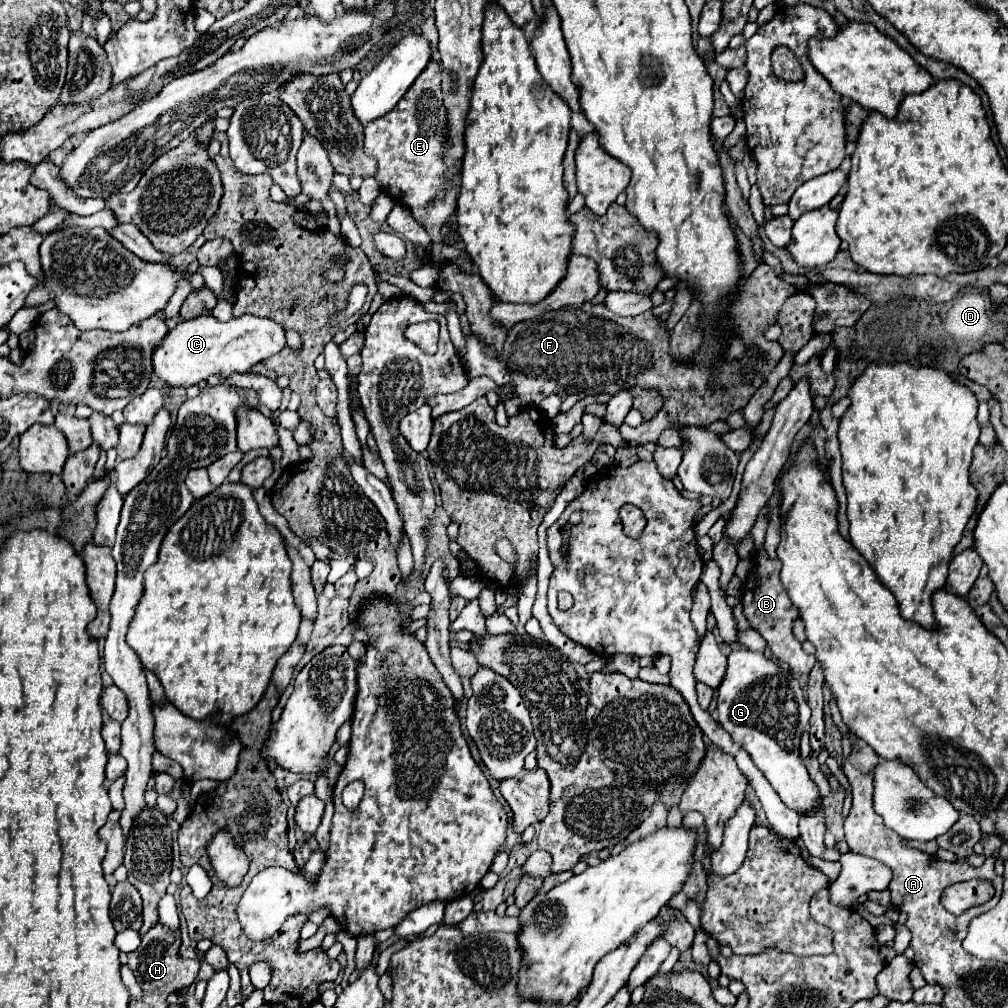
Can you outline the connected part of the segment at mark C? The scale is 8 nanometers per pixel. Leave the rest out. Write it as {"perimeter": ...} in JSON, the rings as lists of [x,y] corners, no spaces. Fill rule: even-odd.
{"perimeter":[[[245,314],[229,322],[219,322],[213,316],[199,316],[193,320],[181,320],[165,334],[153,350],[153,374],[169,386],[189,388],[207,380],[211,374],[227,378],[233,372],[247,372],[253,364],[273,356],[283,346],[285,330],[273,320]]]}

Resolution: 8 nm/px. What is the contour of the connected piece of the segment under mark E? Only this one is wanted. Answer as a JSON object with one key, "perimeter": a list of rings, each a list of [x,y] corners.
{"perimeter":[[[431,62],[427,68],[417,76],[413,86],[405,92],[405,96],[399,100],[399,104],[389,112],[389,116],[383,116],[381,120],[375,120],[365,128],[365,154],[377,158],[377,172],[375,180],[379,188],[393,196],[397,204],[407,206],[413,214],[413,218],[427,230],[433,242],[443,240],[443,226],[447,220],[455,214],[455,204],[457,204],[457,182],[453,178],[447,178],[447,164],[443,162],[443,150],[447,148],[447,136],[449,136],[449,126],[447,126],[447,108],[443,104],[443,90],[441,90],[441,72],[443,66],[441,62]]]}

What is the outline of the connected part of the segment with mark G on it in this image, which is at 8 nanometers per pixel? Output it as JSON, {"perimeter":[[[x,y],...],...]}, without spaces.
{"perimeter":[[[733,650],[727,660],[725,678],[717,688],[719,724],[731,734],[733,742],[749,752],[781,800],[797,812],[807,812],[819,800],[819,790],[799,758],[799,738],[811,710],[797,678],[773,660],[767,660],[761,652]]]}

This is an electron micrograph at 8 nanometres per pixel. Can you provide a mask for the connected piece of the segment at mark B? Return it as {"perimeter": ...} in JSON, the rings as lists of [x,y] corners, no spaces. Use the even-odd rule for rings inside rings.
{"perimeter":[[[765,550],[757,554],[757,558],[753,560],[753,574],[749,574],[747,582],[743,584],[743,596],[741,596],[743,612],[745,612],[747,620],[751,622],[751,628],[757,630],[767,640],[767,646],[771,648],[773,656],[777,656],[779,660],[787,662],[789,668],[795,674],[807,676],[811,672],[811,668],[815,666],[815,656],[805,654],[801,644],[795,640],[795,636],[791,632],[791,624],[799,616],[799,612],[791,604],[785,588],[781,586],[779,570],[781,570],[781,562],[779,560],[769,560]]]}

